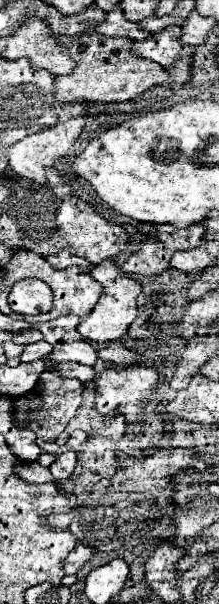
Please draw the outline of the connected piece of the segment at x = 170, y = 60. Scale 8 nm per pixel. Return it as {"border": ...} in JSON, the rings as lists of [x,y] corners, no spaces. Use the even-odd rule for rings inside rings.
{"border":[[[170,26],[156,36],[150,36],[142,42],[134,42],[132,52],[140,54],[144,58],[150,58],[164,68],[172,68],[176,64],[176,60],[180,58],[180,52],[182,52],[180,36],[182,36],[182,28]]]}

